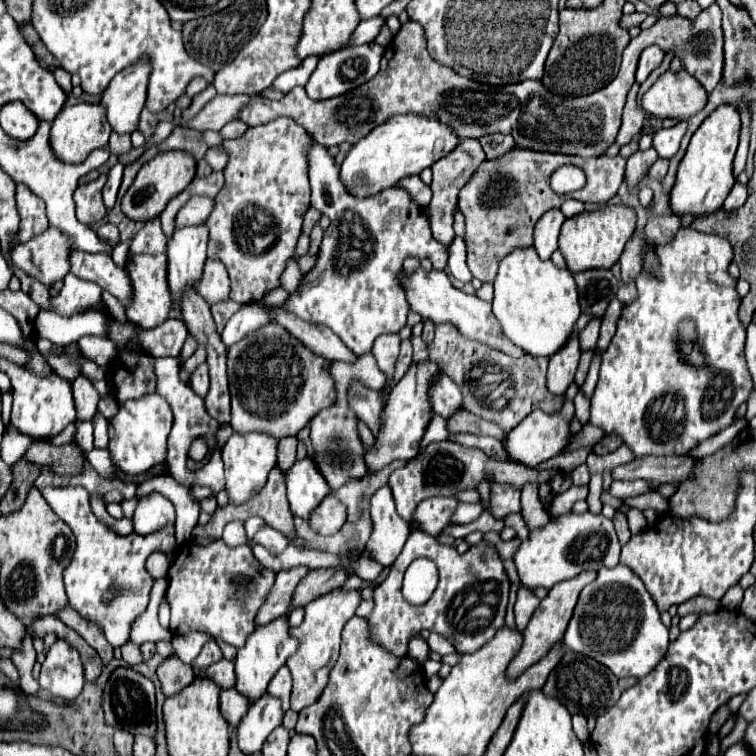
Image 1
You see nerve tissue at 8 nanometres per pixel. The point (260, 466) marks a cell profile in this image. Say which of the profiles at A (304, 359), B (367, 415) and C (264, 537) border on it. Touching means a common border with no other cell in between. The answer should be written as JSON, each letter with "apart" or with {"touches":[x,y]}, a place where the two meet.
{"A":{"touches":[259,432]},"B":"apart","C":"apart"}

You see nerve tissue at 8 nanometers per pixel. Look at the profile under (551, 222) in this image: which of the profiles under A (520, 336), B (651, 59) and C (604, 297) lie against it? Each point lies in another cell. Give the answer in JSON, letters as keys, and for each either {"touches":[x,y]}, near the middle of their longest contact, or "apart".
{"A":{"touches":[538,254]},"B":"apart","C":"apart"}

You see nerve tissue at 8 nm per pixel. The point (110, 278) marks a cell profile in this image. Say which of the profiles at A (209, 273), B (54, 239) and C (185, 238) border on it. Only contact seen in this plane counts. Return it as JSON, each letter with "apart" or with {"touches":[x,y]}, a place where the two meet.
{"A":"apart","B":{"touches":[69,260]},"C":"apart"}

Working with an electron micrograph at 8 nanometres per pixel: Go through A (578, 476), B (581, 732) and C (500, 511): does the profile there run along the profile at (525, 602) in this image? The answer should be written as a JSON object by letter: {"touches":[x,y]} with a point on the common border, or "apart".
{"A":"apart","B":"apart","C":"apart"}

